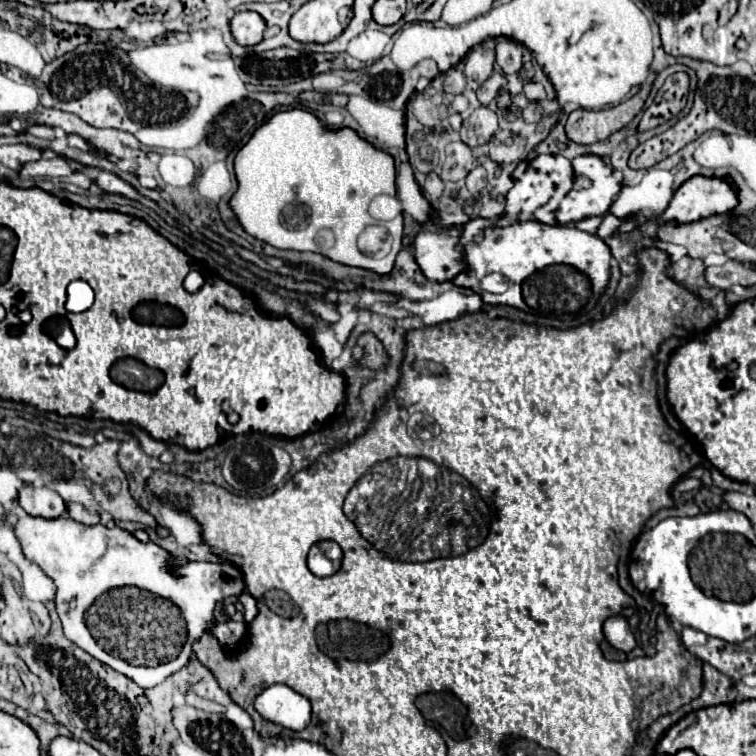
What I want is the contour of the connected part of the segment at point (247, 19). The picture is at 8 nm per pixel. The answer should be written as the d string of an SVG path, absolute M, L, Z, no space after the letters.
M237 12L231 18L231 32L237 44L241 46L255 46L263 40L265 20L257 12Z

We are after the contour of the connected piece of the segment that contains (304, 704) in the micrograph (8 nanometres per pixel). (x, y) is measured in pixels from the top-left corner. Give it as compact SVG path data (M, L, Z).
M275 684L263 690L255 698L254 708L263 718L295 732L303 730L311 720L309 700L285 684Z

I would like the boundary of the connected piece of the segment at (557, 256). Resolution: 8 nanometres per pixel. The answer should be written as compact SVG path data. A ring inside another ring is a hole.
M525 222L525 224L513 224L507 228L487 228L481 242L471 242L465 246L465 262L467 270L461 272L461 276L455 276L455 284L463 288L471 288L475 292L479 290L481 278L491 272L499 272L507 276L509 288L503 294L483 294L483 300L487 304L507 304L521 310L521 282L531 276L535 270L541 270L549 264L571 264L583 274L589 276L589 282L593 284L593 294L599 298L611 278L611 250L609 246L597 236L583 232L579 228L565 228L565 226L545 226L541 222Z

